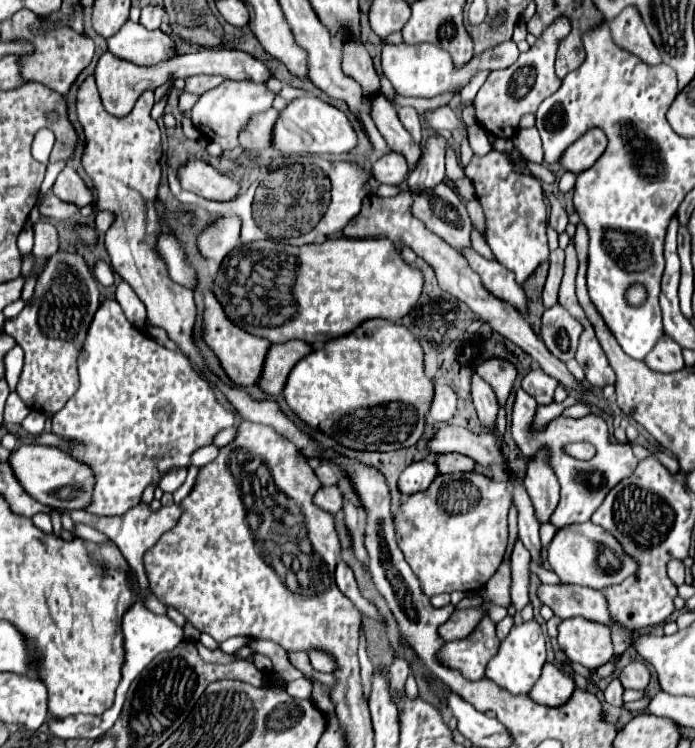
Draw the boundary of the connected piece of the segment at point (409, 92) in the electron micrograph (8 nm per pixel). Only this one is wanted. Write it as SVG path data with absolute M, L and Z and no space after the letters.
M505 41L497 45L495 49L487 49L483 55L473 57L465 67L457 69L453 67L453 61L445 49L433 45L433 43L421 43L421 45L383 45L383 73L385 77L393 83L395 91L403 97L435 97L443 91L449 91L453 87L465 87L469 79L483 69L499 69L499 67L509 67L517 61L519 49L515 41Z

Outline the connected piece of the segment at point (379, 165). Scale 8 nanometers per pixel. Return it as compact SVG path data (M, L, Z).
M389 153L383 155L381 159L377 159L373 163L373 177L381 183L381 185L401 185L405 175L407 175L407 165L405 159L399 153Z

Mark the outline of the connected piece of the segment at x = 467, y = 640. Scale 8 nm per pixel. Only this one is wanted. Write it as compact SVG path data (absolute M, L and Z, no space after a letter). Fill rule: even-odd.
M483 603L485 615L481 617L479 625L473 629L471 635L455 641L447 641L439 653L437 659L441 665L459 671L465 679L483 679L485 677L485 665L489 663L489 657L497 653L499 639L495 635L495 623L489 619L489 607L491 603Z

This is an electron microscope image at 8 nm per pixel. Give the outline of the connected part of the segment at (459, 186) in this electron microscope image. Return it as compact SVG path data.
M463 177L463 179L457 179L457 181L451 181L453 187L457 189L457 193L465 199L465 201L471 201L475 199L475 187L473 187L473 181L469 177Z

